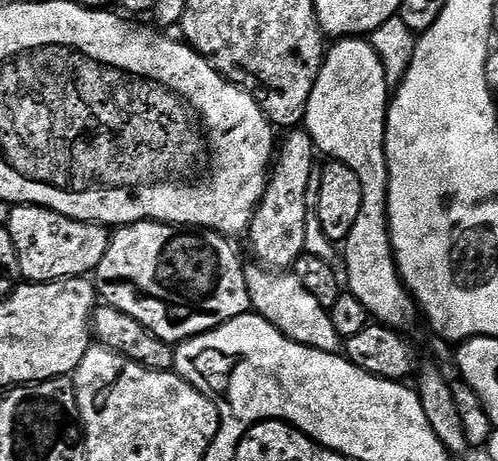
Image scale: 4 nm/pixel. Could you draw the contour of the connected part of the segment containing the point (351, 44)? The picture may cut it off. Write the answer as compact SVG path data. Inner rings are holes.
M341 38L334 44L337 45L335 45L334 48L332 45L332 47L328 49L325 57L325 64L319 70L319 78L311 90L311 98L307 102L303 128L304 131L309 133L309 136L313 140L314 148L317 149L322 157L329 156L325 158L338 164L342 164L343 166L347 166L347 170L355 170L355 178L359 178L359 182L363 186L363 207L359 209L359 219L356 220L355 227L351 230L351 234L343 241L343 248L345 248L345 272L343 268L343 276L347 281L348 291L355 298L359 298L359 302L363 302L363 306L367 306L369 315L374 321L380 322L390 328L405 330L405 327L407 327L416 316L419 316L419 309L413 297L410 296L409 291L405 289L405 284L401 281L401 275L397 273L397 261L393 254L393 246L389 243L389 167L387 166L387 154L385 153L385 119L389 113L391 86L387 82L387 74L383 70L383 62L368 39Z

